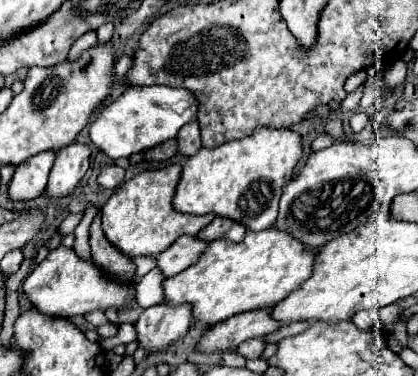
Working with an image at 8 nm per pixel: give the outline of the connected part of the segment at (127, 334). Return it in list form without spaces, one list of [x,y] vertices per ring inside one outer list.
[[[120,324],[118,334],[114,338],[104,340],[104,346],[106,346],[106,350],[110,350],[114,344],[124,344],[126,346],[126,344],[130,344],[134,340],[136,340],[136,328],[134,328],[134,324]]]

